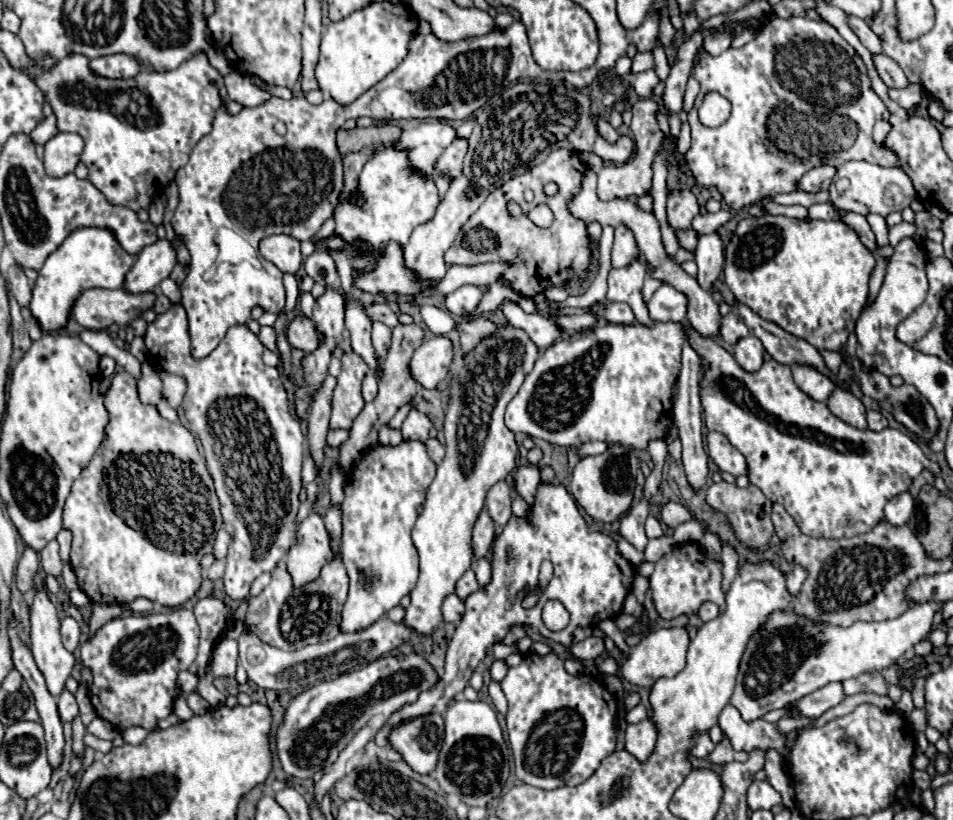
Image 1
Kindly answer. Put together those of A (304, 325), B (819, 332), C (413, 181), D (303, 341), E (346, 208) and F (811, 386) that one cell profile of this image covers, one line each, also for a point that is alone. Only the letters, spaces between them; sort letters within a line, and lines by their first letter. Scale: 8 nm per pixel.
A D
B
C E
F

